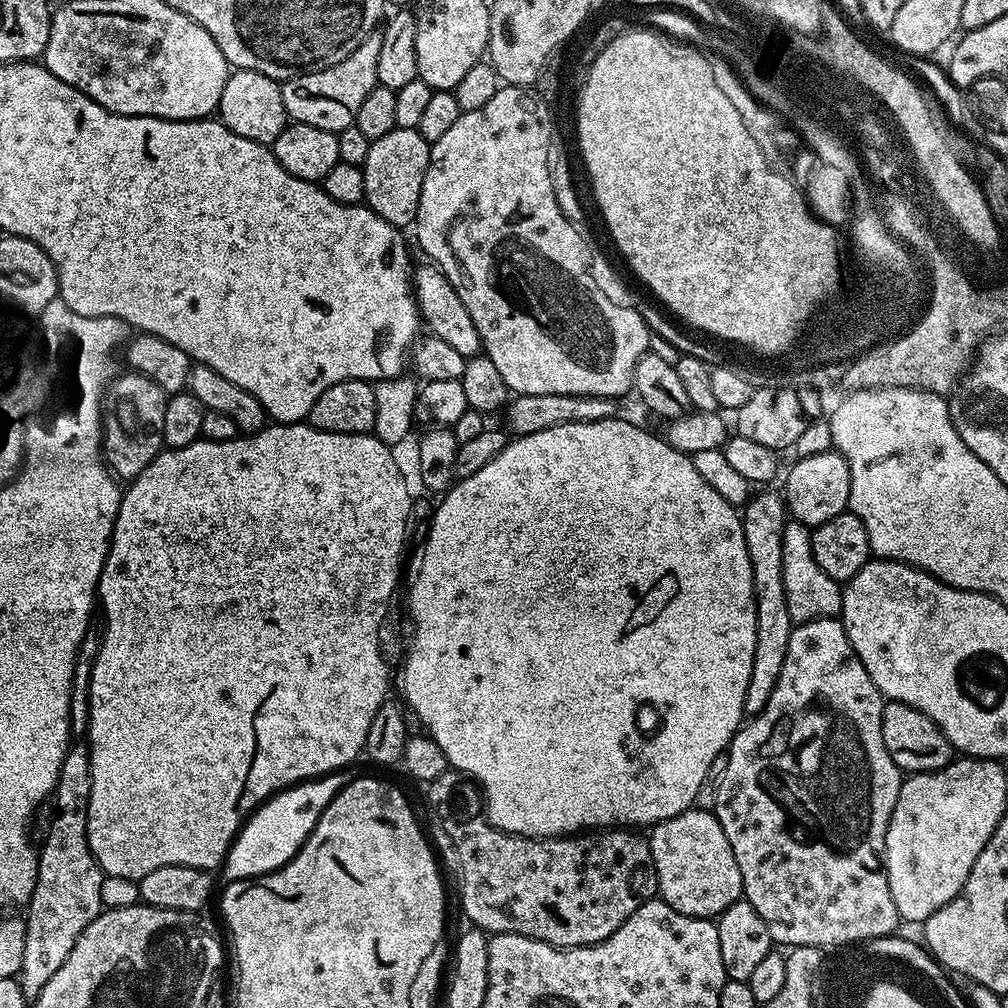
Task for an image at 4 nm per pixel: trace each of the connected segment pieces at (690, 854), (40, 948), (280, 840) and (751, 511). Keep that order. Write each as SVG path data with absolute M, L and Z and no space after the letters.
M693 806L674 818L663 820L661 824L655 825L651 832L650 843L656 867L658 896L670 906L674 906L674 910L687 916L719 918L734 901L743 897L742 870L738 870L738 862L734 862L734 850L730 850L730 842L726 842L726 834L715 811L704 811Z
M76 742L68 749L62 762L62 770L56 779L54 801L56 809L52 812L52 821L48 824L48 833L44 836L44 845L38 848L38 878L34 886L34 894L28 900L24 921L24 949L22 950L22 966L18 973L18 983L25 1001L35 1001L40 992L62 970L62 962L70 958L70 950L74 950L74 942L82 938L82 930L94 922L102 911L102 882L106 879L104 871L98 866L94 854L88 845L88 807L90 806L90 790L92 789L92 757L87 743Z
M344 770L291 785L260 805L241 828L221 864L223 883L250 880L287 864L304 844L329 802L347 785Z
M760 490L743 505L742 519L746 534L746 550L750 554L754 598L756 599L756 641L754 642L754 666L750 670L750 686L746 686L745 713L757 716L770 702L770 694L778 686L778 674L782 674L782 662L790 646L790 634L794 623L786 602L786 589L782 578L782 540L786 523L786 505L779 491Z

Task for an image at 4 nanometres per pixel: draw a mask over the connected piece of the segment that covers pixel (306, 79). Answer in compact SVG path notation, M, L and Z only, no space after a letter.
M373 34L367 36L362 41L358 46L358 50L354 50L354 54L342 58L342 62L338 62L326 70L307 72L301 76L295 76L292 80L283 81L280 84L282 102L289 117L295 123L318 126L318 130L326 130L327 132L338 133L343 128L353 127L356 123L356 115L362 106L362 102L366 102L366 94L370 94L370 90L378 87L376 82L376 75L378 74L378 50L382 50L382 35Z

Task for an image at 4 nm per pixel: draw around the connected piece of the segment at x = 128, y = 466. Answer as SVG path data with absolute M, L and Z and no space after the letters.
M135 370L126 372L125 376L117 375L104 389L102 397L102 451L109 469L121 481L131 482L142 474L142 470L146 470L146 466L150 466L153 458L159 456L165 447L162 422L166 415L168 396L159 388L158 382L144 376L143 373Z

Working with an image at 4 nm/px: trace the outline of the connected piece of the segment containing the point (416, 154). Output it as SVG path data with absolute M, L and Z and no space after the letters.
M395 128L390 130L390 134L382 134L382 138L372 141L370 146L370 154L366 154L366 162L362 165L364 170L364 198L367 207L371 208L373 212L379 214L386 222L390 222L393 228L399 228L401 230L407 229L408 224L411 225L415 221L418 214L418 202L422 198L422 182L426 178L426 170L428 169L428 154L430 151L429 141L422 138L422 134L415 128Z

